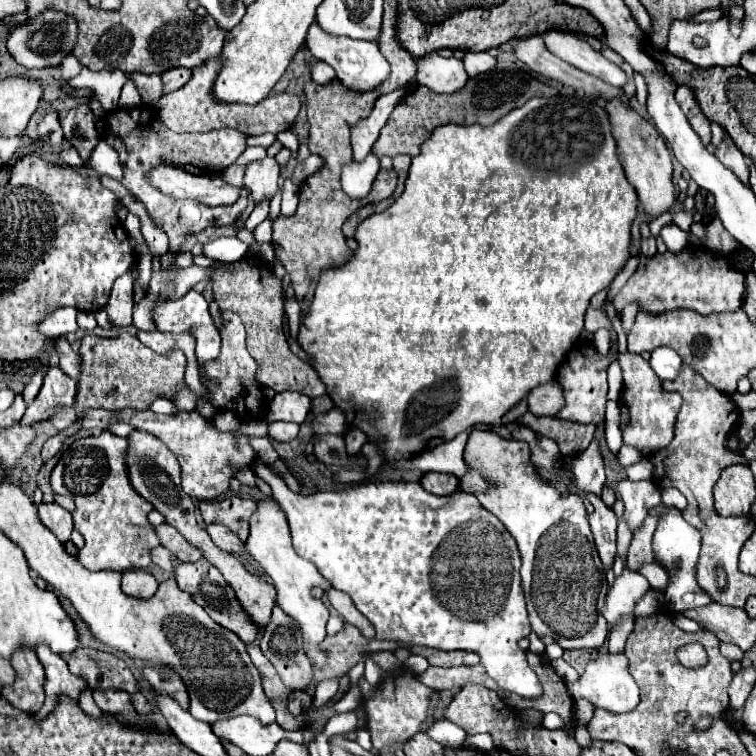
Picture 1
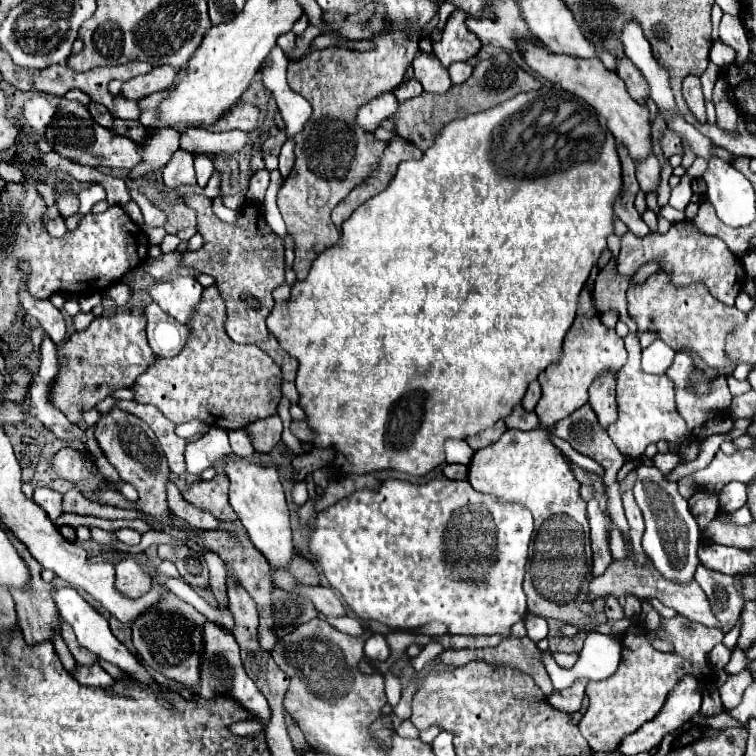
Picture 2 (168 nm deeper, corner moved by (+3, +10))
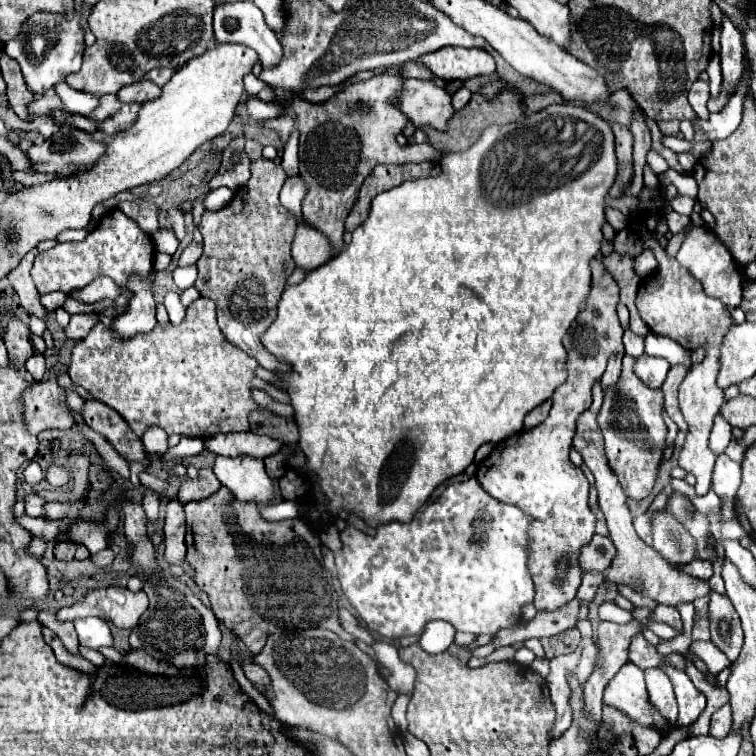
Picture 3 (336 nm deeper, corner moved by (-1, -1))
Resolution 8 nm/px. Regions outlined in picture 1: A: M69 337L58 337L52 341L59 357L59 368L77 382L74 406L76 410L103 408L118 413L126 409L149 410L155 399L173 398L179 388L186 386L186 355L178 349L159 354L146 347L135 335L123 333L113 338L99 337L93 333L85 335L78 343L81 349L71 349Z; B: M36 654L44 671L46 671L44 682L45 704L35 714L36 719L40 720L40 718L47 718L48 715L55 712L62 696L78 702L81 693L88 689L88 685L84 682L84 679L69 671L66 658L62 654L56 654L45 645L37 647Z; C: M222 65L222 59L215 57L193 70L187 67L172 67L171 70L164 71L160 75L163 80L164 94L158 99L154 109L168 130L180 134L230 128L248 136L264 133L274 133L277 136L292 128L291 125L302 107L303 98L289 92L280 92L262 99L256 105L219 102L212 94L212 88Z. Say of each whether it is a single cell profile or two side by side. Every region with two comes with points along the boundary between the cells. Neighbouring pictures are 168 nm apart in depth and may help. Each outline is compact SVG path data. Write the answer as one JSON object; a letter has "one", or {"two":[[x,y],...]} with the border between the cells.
{"A":{"two":[[77,349],[77,354],[81,360],[81,373],[77,382]]},"B":"one","C":{"two":[[192,70],[191,75],[184,84],[164,94]]}}

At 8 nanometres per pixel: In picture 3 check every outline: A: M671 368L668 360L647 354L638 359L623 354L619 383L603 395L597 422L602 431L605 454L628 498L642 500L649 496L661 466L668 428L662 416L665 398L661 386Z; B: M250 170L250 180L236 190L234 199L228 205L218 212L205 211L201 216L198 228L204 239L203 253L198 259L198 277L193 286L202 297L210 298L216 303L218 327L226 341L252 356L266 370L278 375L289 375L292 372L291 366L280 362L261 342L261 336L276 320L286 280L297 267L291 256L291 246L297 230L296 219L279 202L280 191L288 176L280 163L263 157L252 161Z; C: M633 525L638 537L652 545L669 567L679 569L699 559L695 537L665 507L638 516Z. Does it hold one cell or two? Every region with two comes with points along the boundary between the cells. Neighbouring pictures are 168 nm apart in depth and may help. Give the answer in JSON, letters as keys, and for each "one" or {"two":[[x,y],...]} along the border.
{"A":{"two":[[637,359],[633,364],[633,371],[647,385],[660,389]]},"B":"one","C":{"two":[[650,512],[650,528],[651,544]]}}

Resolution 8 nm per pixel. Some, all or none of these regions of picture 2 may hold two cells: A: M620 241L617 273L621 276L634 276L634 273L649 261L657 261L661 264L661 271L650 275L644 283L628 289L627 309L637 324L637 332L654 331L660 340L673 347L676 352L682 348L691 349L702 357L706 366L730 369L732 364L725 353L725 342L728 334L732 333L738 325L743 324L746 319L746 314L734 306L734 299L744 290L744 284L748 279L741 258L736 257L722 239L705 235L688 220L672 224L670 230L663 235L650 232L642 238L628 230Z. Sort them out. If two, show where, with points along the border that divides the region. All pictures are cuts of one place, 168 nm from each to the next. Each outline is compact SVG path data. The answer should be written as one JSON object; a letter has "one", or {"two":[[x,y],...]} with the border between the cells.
{"A":{"two":[[661,270],[669,274],[673,284],[702,283],[718,300],[733,306]]}}

